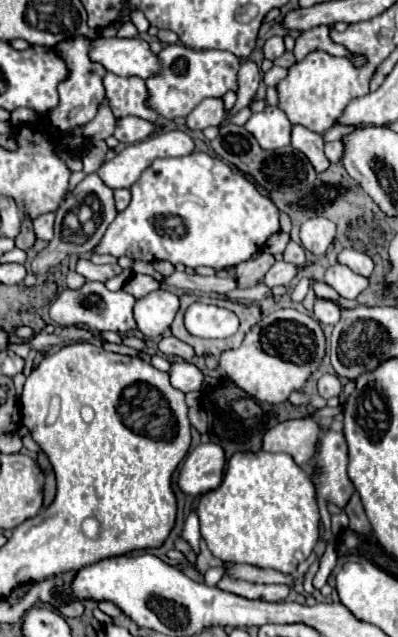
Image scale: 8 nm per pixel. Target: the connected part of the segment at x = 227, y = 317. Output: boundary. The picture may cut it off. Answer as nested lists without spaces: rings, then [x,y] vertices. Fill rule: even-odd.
[[[194,304],[184,316],[186,330],[200,338],[228,338],[238,330],[238,316],[226,308]]]

